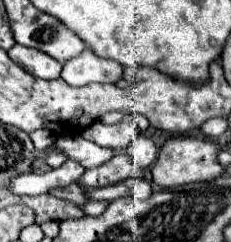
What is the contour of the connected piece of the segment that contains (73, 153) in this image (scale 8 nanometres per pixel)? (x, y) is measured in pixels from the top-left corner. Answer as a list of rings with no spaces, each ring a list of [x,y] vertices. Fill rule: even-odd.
[[[61,135],[55,139],[55,143],[49,147],[49,151],[65,153],[69,159],[81,163],[85,169],[97,167],[97,165],[109,161],[109,157],[115,153],[113,149],[105,149],[105,147],[95,145],[93,141],[83,139],[81,135]]]

